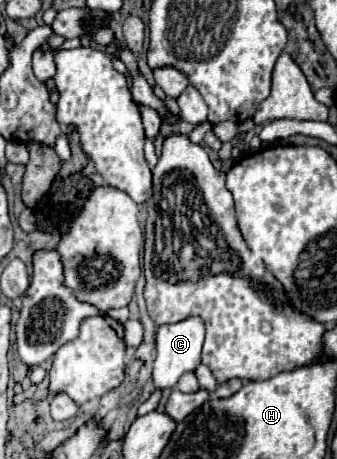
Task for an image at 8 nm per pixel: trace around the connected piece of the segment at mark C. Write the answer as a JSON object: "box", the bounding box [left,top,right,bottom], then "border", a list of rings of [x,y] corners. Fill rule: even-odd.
{"box":[153,318,205,388],"border":[[[185,318],[183,322],[175,322],[175,324],[167,324],[167,326],[159,326],[157,330],[157,358],[155,358],[155,366],[153,366],[153,382],[155,388],[175,388],[177,380],[181,374],[195,370],[201,362],[201,346],[203,346],[203,338],[205,338],[205,326],[203,326],[203,318]]]}

